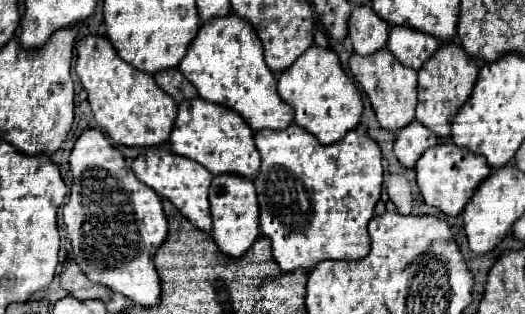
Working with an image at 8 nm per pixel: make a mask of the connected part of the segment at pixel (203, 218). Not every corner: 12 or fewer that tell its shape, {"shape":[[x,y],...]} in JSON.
{"shape":[[154,147],[132,171],[198,229],[212,229],[212,173]]}

